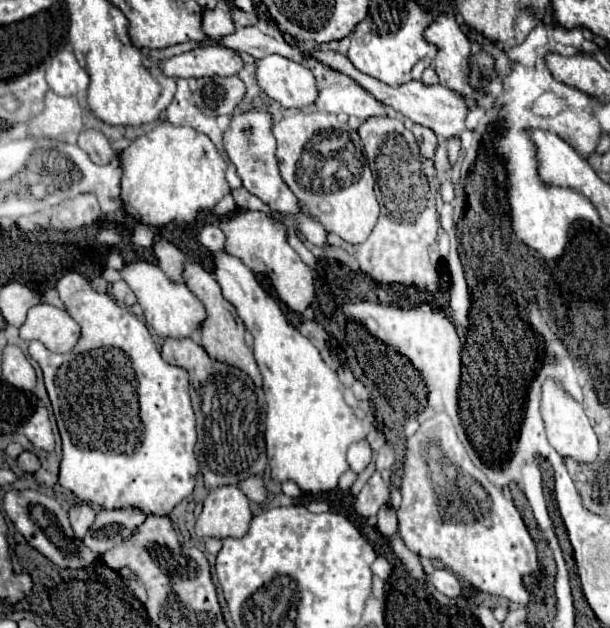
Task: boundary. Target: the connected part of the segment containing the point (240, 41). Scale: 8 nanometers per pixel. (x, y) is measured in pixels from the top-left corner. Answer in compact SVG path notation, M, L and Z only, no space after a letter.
M258 26L240 28L234 34L226 36L222 40L222 44L226 44L232 50L244 50L254 58L264 58L268 54L278 54L278 56L284 56L288 60L302 62L302 54L296 48L288 46L282 38L272 38L270 34L264 34Z

